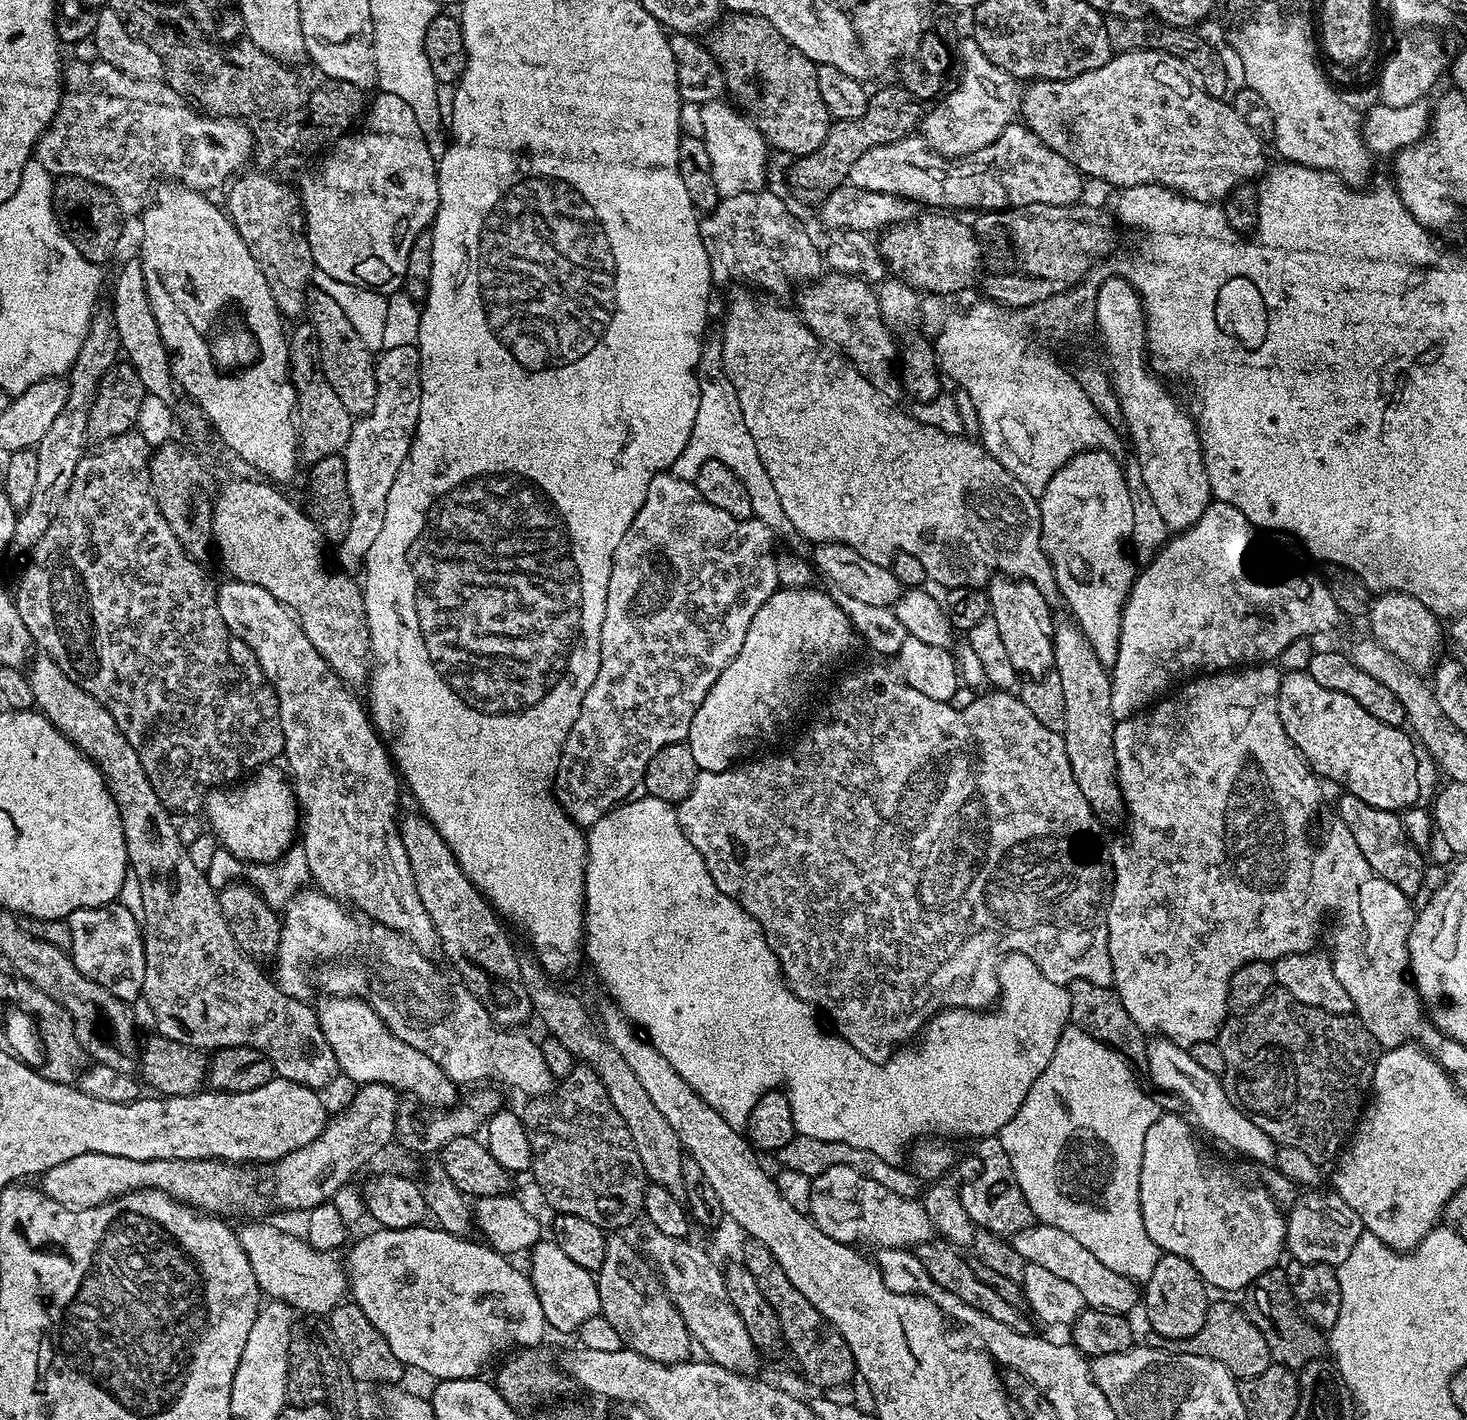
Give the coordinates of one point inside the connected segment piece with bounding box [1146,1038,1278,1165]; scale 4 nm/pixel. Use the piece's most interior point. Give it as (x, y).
(1172, 1068)

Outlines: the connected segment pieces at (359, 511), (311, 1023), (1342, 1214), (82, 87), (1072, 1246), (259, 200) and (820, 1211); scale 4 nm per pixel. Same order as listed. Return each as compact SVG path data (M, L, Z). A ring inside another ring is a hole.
M412 342L385 347L376 356L376 385L378 394L374 398L374 408L353 423L342 453L346 462L346 490L350 494L352 517L346 538L335 545L334 560L349 574L363 569L366 554L374 538L378 538L378 530L382 530L382 521L386 518L386 494L390 494L390 486L394 486L394 478L398 478L398 470L416 436L422 398L419 347Z
M278 987L276 996L280 996L280 1012L256 1012L256 1020L252 1020L246 1042L270 1058L272 1069L279 1079L324 1090L339 1078L341 1071L330 1044L322 1034L315 1009L307 1001L282 994ZM284 1000L288 1000L288 1004L284 1004Z
M1308 1190L1304 1197L1288 1210L1286 1223L1288 1235L1286 1237L1286 1252L1298 1264L1331 1264L1339 1266L1350 1258L1350 1250L1354 1250L1354 1242L1358 1242L1364 1233L1365 1226L1360 1216L1342 1202L1342 1198L1335 1190L1328 1190L1325 1196L1319 1196L1319 1191Z
M99 58L93 61L93 64L72 64L63 69L60 105L56 116L36 143L34 158L42 162L42 166L46 166L54 178L86 178L105 188L125 217L136 218L143 213L159 176L165 176L165 181L183 184L185 188L208 194L235 168L253 159L252 132L243 120L201 114L167 82L135 80L133 76L126 75Z
M1037 1223L1022 1229L1011 1237L1010 1243L1015 1251L1022 1256L1029 1264L1037 1264L1045 1270L1051 1270L1058 1278L1066 1278L1082 1294L1085 1305L1089 1308L1106 1310L1107 1312L1118 1312L1121 1314L1131 1313L1131 1308L1138 1304L1137 1281L1114 1274L1110 1266L1102 1266L1082 1242L1070 1238L1066 1230L1058 1230L1049 1224Z
M255 170L244 176L228 192L226 211L232 224L242 234L246 250L254 254L258 270L274 294L281 317L303 317L306 312L306 297L310 291L308 283L312 280L314 265L310 254L308 231L304 228L304 203L295 187L283 184L283 179L264 170Z
M830 1166L830 1170L812 1177L808 1212L822 1234L830 1234L830 1238L843 1244L859 1242L861 1245L876 1244L877 1249L911 1249L929 1243L934 1236L930 1218L919 1199L902 1198L902 1194L886 1190L886 1186L874 1182L874 1178L866 1178L850 1166Z

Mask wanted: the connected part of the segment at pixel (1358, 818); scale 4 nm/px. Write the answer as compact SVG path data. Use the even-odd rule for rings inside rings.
M1344 794L1341 797L1339 823L1344 824L1350 834L1354 834L1354 842L1358 842L1362 858L1366 858L1366 862L1370 862L1375 872L1386 878L1386 882L1394 882L1394 886L1398 886L1402 894L1416 898L1424 888L1426 860L1421 849L1407 836L1401 817L1394 812L1378 810L1378 806L1370 806L1357 796Z

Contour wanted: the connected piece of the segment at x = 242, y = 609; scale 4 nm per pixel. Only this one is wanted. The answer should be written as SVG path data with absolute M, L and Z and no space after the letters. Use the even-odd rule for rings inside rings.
M228 578L225 581L221 588L219 585L215 589L218 614L222 614L222 622L226 622L228 631L233 636L237 636L243 644L250 648L258 662L258 666L262 670L264 679L271 684L276 692L276 701L278 702L280 721L282 722L282 734L284 735L282 756L283 759L288 759L289 769L287 768L287 771L290 773L290 780L294 785L298 807L302 813L302 832L304 828L302 847L306 854L311 883L319 888L321 892L326 893L327 896L334 897L341 904L367 916L368 919L376 921L377 924L385 924L387 928L393 928L401 936L406 937L409 944L413 944L420 952L432 954L433 951L435 953L440 947L440 939L434 930L434 922L430 922L430 914L426 914L426 906L422 906L422 898L418 898L418 886L414 886L414 874L410 874L410 858L406 858L406 846L402 846L402 838L400 837L400 826L396 811L400 808L402 781L394 767L394 761L389 749L386 747L385 741L384 744L380 741L382 739L381 733L374 727L365 705L361 701L359 704L352 697L353 689L345 684L343 680L339 680L333 668L322 658L322 654L318 654L318 650L314 650L314 646L310 646L310 638L306 638L300 621L296 619L289 609L278 602L278 598L274 598L274 594L270 594L262 586L254 586L241 580Z

